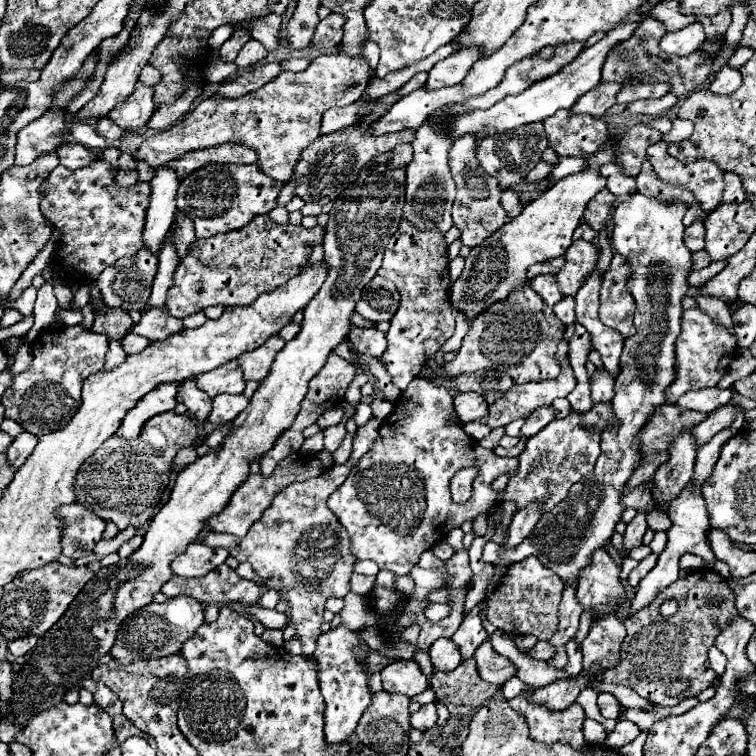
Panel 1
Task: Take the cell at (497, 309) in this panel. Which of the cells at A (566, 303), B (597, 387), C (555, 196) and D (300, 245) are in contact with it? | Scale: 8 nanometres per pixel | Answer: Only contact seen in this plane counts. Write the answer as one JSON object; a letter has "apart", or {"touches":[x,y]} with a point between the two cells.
{"A":{"touches":[557,317]},"B":"apart","C":{"touches":[498,299]},"D":"apart"}

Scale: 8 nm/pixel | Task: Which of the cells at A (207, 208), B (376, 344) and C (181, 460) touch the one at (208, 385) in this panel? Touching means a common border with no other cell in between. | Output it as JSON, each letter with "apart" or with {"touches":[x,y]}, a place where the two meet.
{"A":"apart","B":"apart","C":"apart"}

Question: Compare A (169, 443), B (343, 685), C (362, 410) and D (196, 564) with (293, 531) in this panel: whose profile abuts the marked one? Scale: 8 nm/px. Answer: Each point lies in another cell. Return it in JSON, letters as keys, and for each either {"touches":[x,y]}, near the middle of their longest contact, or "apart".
{"A":"apart","B":{"touches":[316,644]},"C":{"touches":[365,423]},"D":{"touches":[217,546]}}

